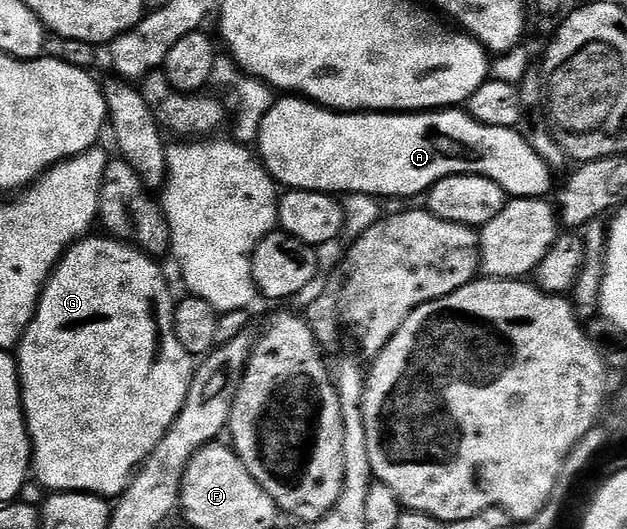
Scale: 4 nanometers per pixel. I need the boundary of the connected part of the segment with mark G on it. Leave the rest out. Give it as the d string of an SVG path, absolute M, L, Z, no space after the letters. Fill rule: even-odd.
M85 236L73 246L69 246L44 286L36 314L32 317L28 331L20 339L18 347L20 393L24 421L28 423L28 436L32 443L30 466L34 471L34 478L45 486L45 491L69 490L83 494L98 494L101 498L115 500L132 483L136 471L143 466L145 460L150 457L154 448L174 424L192 383L194 358L186 352L186 348L182 348L182 344L178 344L178 336L174 332L174 297L172 298L172 290L168 287L159 264L156 263L159 261L153 255L143 254L135 246L129 246L127 242L119 241L111 236L92 237Z

